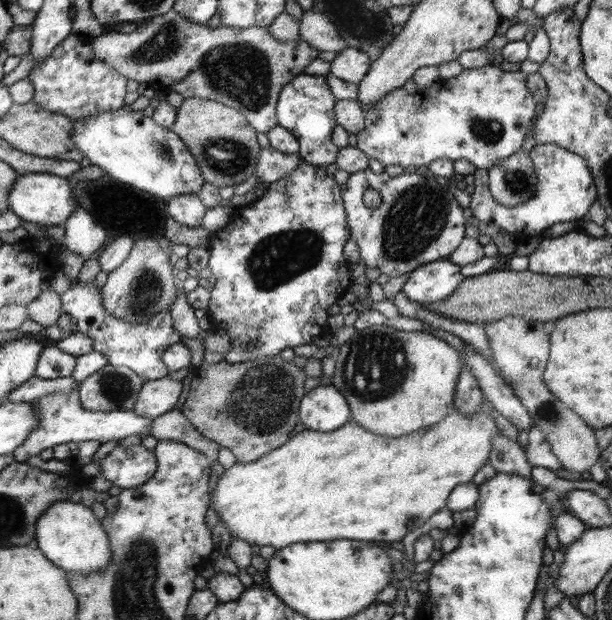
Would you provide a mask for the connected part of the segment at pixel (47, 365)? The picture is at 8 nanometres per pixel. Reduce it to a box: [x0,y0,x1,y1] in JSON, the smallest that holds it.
[37,346,77,380]

